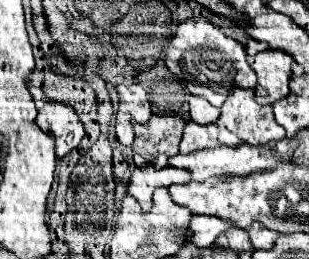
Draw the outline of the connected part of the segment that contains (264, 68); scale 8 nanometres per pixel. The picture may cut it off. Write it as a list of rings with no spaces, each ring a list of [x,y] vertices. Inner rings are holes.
[[[267,49],[249,57],[249,63],[257,73],[257,87],[255,87],[257,103],[271,105],[287,95],[293,63],[291,55],[285,55],[285,51]]]

